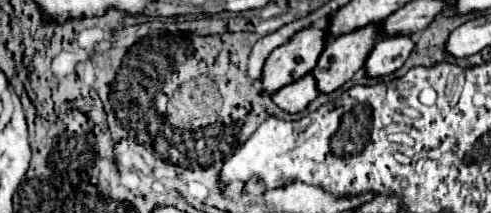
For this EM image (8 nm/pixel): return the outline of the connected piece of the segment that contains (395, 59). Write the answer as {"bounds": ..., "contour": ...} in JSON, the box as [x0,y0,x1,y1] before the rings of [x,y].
{"bounds":[366,37,414,77],"contour":[[[382,37],[370,57],[366,59],[366,75],[382,77],[390,75],[404,65],[414,49],[412,37]]]}

